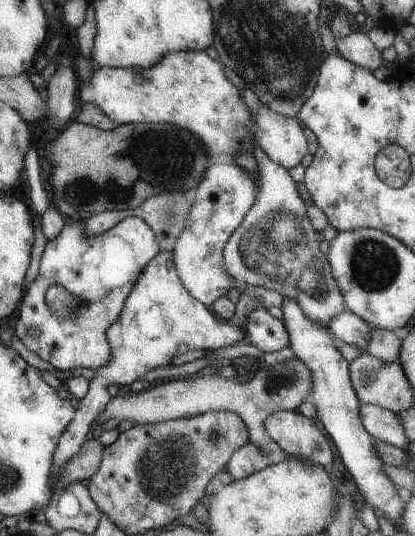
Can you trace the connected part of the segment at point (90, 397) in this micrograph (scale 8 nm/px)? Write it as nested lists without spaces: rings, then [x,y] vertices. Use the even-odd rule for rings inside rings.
[[[162,252],[146,266],[143,274],[140,275],[138,282],[135,284],[134,291],[127,299],[126,306],[120,315],[119,320],[107,332],[107,339],[111,345],[111,358],[96,371],[94,379],[90,381],[88,394],[80,401],[80,407],[70,424],[64,429],[59,440],[58,448],[54,453],[54,462],[52,467],[53,475],[51,476],[51,489],[55,485],[55,479],[59,478],[59,469],[66,464],[70,458],[79,453],[80,447],[91,437],[91,425],[95,418],[102,413],[107,405],[108,398],[119,385],[131,385],[147,374],[151,369],[160,366],[176,366],[204,357],[210,351],[219,348],[226,348],[238,344],[245,337],[246,332],[240,326],[232,322],[220,321],[212,311],[208,309],[199,300],[196,300],[190,292],[187,291],[186,285],[180,280],[179,273],[175,269],[174,255],[172,252]]]

